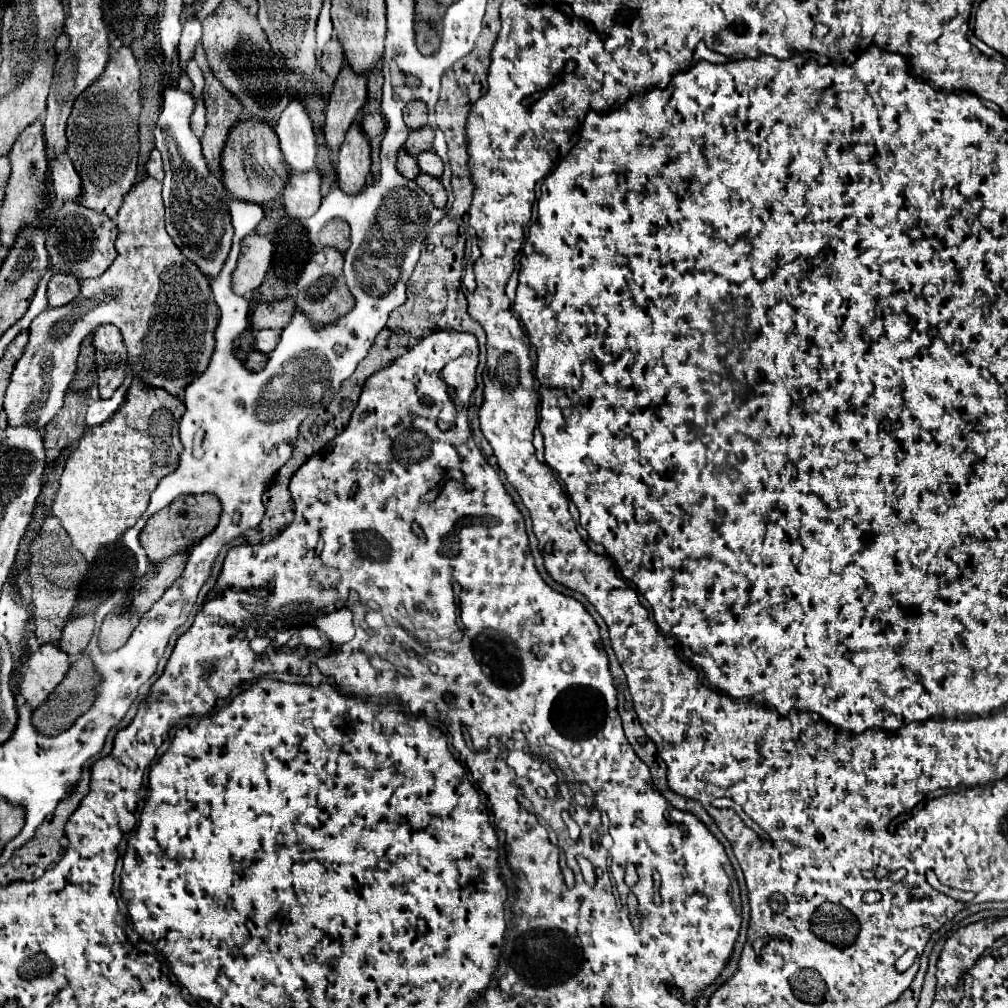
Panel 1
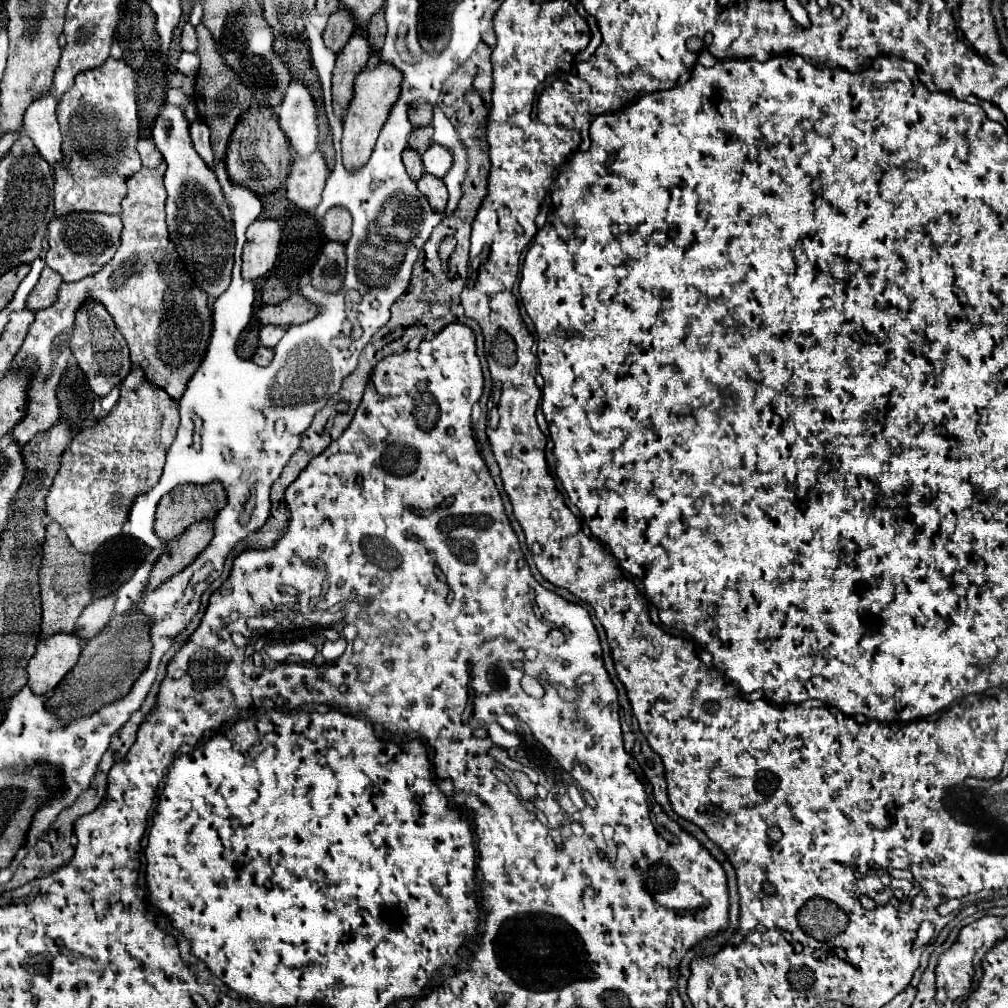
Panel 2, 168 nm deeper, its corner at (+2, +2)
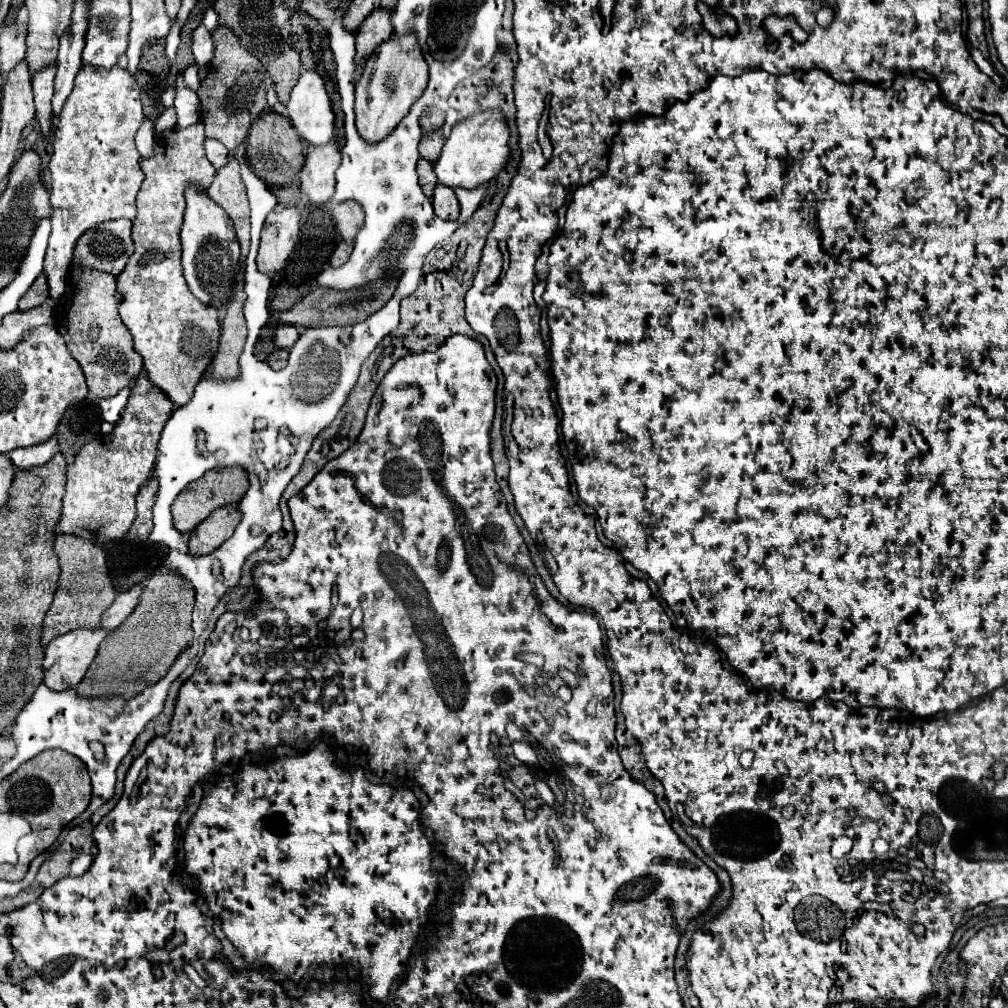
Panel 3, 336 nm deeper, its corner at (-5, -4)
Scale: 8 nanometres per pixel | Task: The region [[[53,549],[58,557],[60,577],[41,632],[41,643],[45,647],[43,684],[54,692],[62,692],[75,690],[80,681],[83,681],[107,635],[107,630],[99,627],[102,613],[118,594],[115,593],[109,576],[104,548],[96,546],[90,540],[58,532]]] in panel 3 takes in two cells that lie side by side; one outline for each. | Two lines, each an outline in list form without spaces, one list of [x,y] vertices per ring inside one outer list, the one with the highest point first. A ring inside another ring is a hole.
[[[57,533],[53,545],[58,557],[60,577],[50,610],[46,613],[41,632],[43,647],[57,636],[67,634],[78,628],[99,628],[102,613],[117,598],[117,593],[109,576],[104,548],[90,540],[71,534]]]
[[[78,628],[67,632],[61,636],[57,636],[45,646],[43,660],[43,684],[54,692],[62,692],[63,690],[73,689],[78,687],[80,681],[83,681],[84,675],[89,666],[92,665],[97,650],[106,638],[107,630],[102,628]]]

